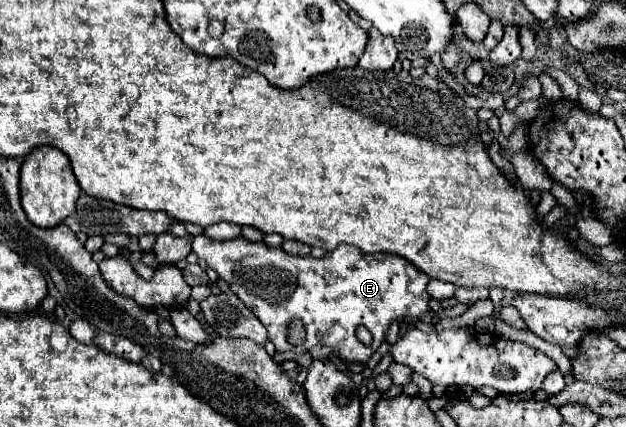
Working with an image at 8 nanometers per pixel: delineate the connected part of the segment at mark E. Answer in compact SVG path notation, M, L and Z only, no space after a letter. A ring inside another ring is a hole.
M204 235L194 237L194 253L198 259L204 259L210 269L218 273L220 279L224 279L230 289L244 301L244 305L262 321L262 325L268 331L268 339L274 343L276 351L294 351L294 353L306 353L310 347L316 345L326 345L336 351L340 351L348 361L358 361L366 363L372 353L382 345L384 335L388 331L388 325L392 319L398 317L418 317L422 313L428 313L428 301L430 295L426 293L428 285L428 275L424 275L418 267L402 259L400 255L366 255L358 247L352 245L340 245L334 251L326 253L320 259L314 257L298 257L298 255L288 255L282 249L268 249L264 243L250 243L242 237L230 239L230 241L212 241ZM300 317L306 327L306 341L300 347L294 347L286 341L286 327L290 319ZM358 325L368 327L372 333L374 341L370 347L362 345L354 331Z

